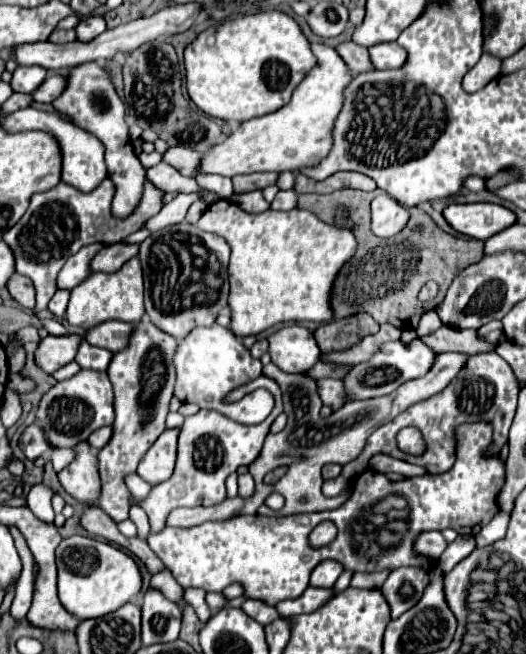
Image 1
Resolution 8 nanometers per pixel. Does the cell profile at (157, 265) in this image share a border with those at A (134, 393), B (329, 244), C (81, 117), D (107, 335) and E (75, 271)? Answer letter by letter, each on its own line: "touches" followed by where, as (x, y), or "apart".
A: touches (160, 329)
B: touches (229, 257)
C: apart
D: apart
E: apart

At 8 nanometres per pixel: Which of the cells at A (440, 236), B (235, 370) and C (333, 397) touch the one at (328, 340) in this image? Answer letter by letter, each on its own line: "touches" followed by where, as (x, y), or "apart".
A: touches (359, 312)
B: apart
C: apart

